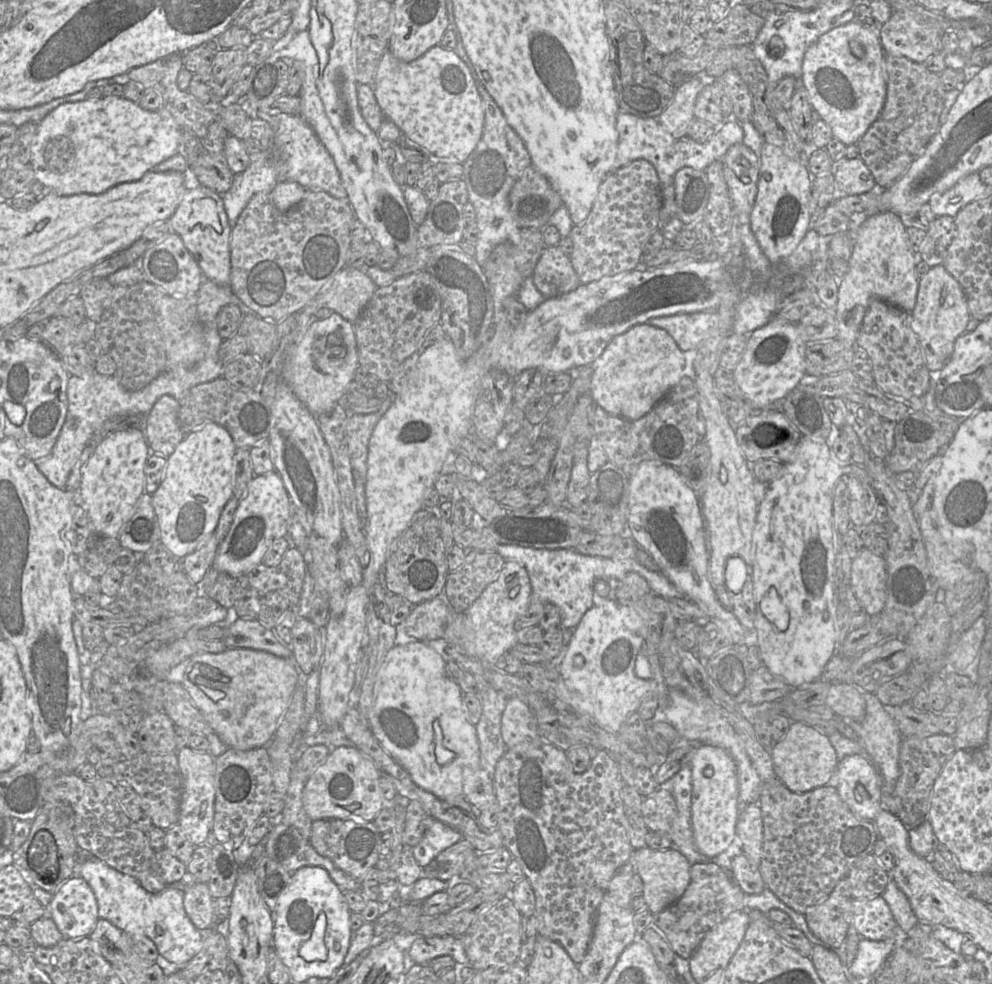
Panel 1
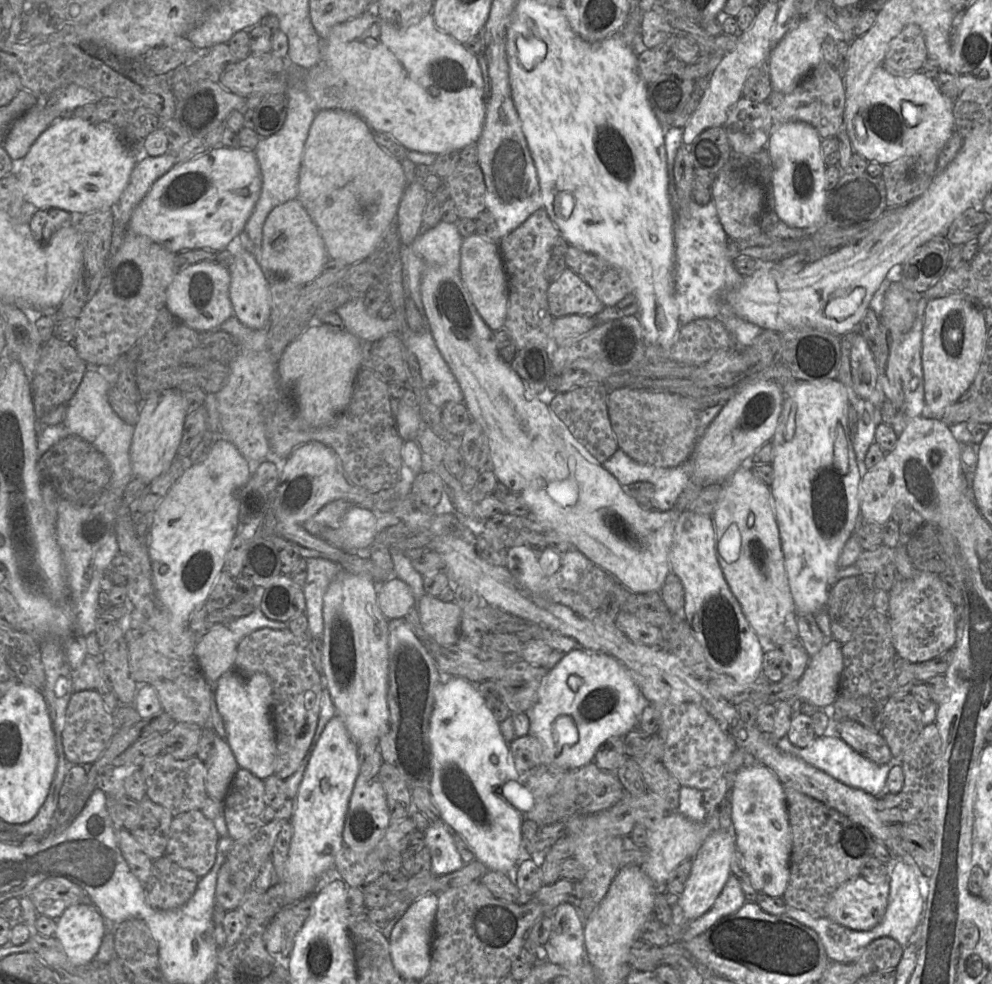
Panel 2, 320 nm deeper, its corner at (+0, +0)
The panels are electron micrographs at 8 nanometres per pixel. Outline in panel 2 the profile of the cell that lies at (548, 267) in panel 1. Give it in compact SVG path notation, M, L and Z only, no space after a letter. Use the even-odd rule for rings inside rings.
M570 268L550 282L547 300L553 318L570 315L595 317L605 307L591 287Z

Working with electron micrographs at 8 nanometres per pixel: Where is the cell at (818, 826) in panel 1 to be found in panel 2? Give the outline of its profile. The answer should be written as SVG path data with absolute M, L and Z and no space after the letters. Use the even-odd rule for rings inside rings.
M784 787L792 835L790 877L783 894L786 904L808 912L814 917L826 917L825 908L832 893L844 882L858 877L865 861L873 856L875 840L860 824L837 810L791 787Z

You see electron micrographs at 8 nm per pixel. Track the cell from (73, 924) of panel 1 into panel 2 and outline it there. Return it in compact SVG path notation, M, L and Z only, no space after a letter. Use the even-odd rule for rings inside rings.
M92 903L68 907L56 920L54 936L61 943L69 961L84 966L93 961L103 937L107 922Z

